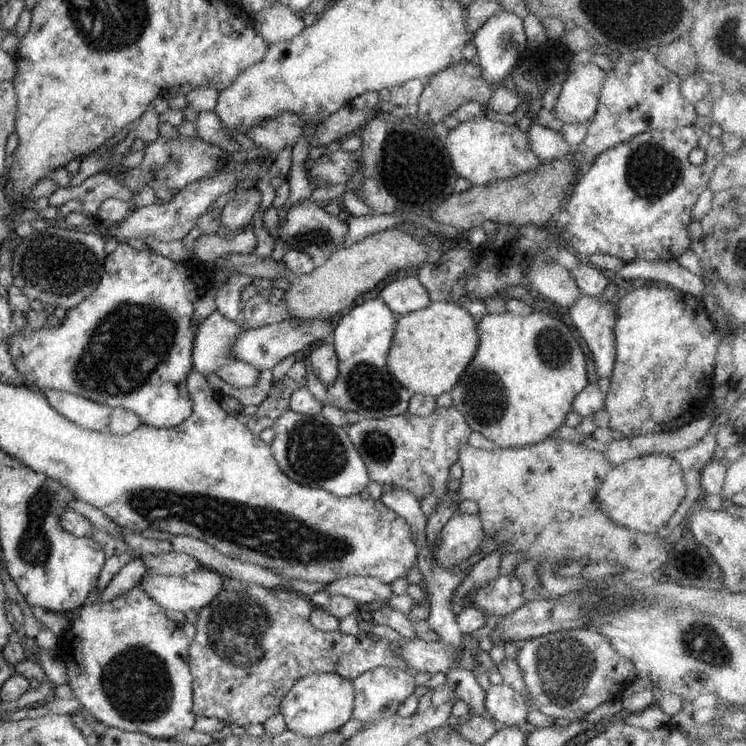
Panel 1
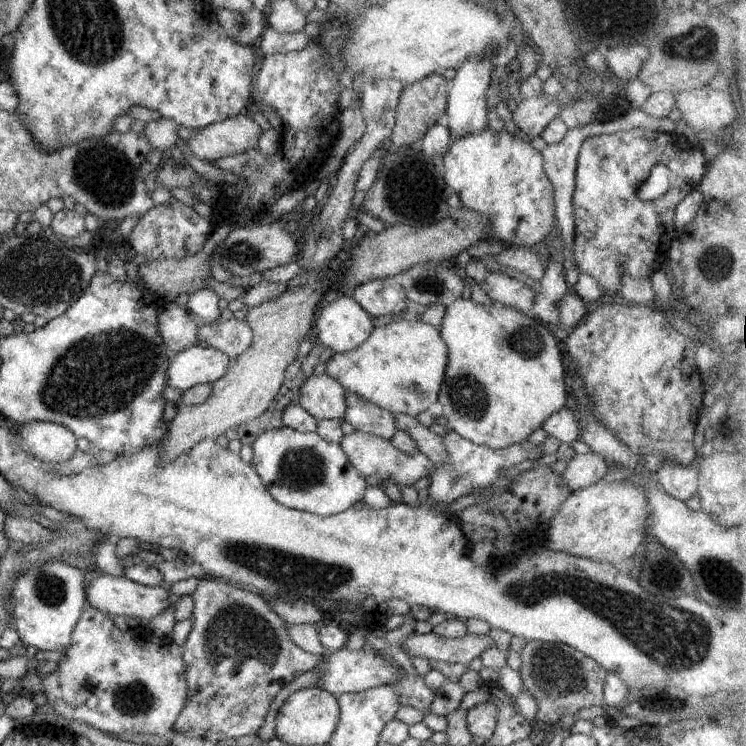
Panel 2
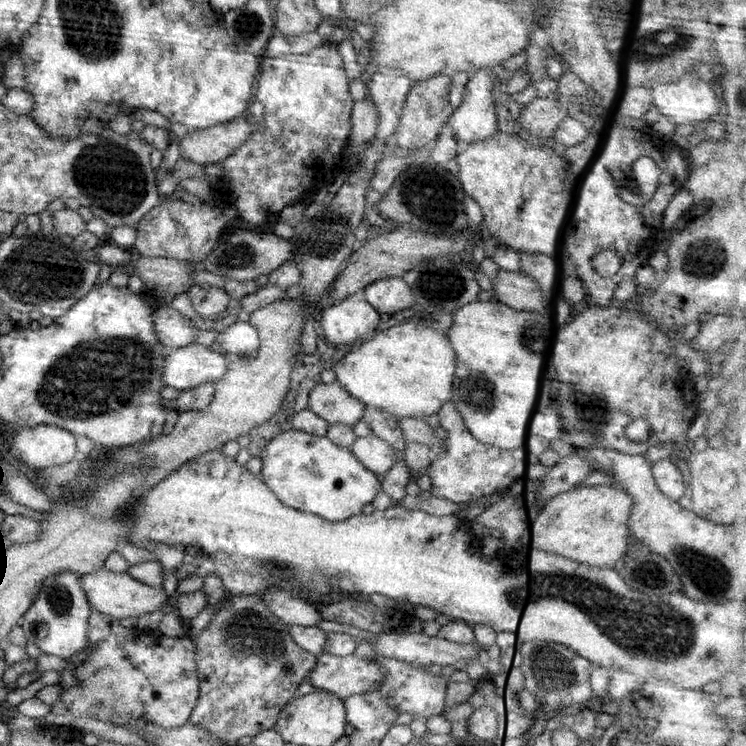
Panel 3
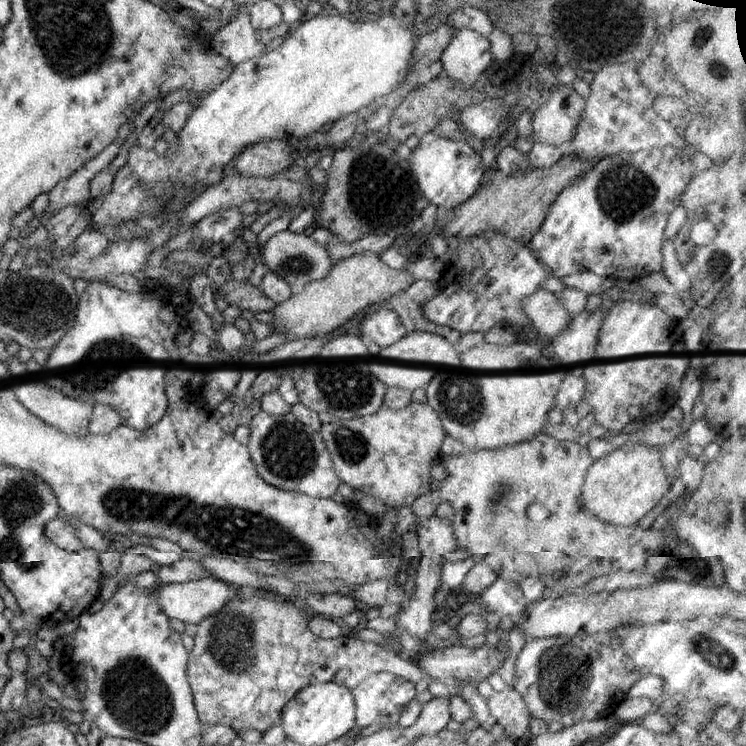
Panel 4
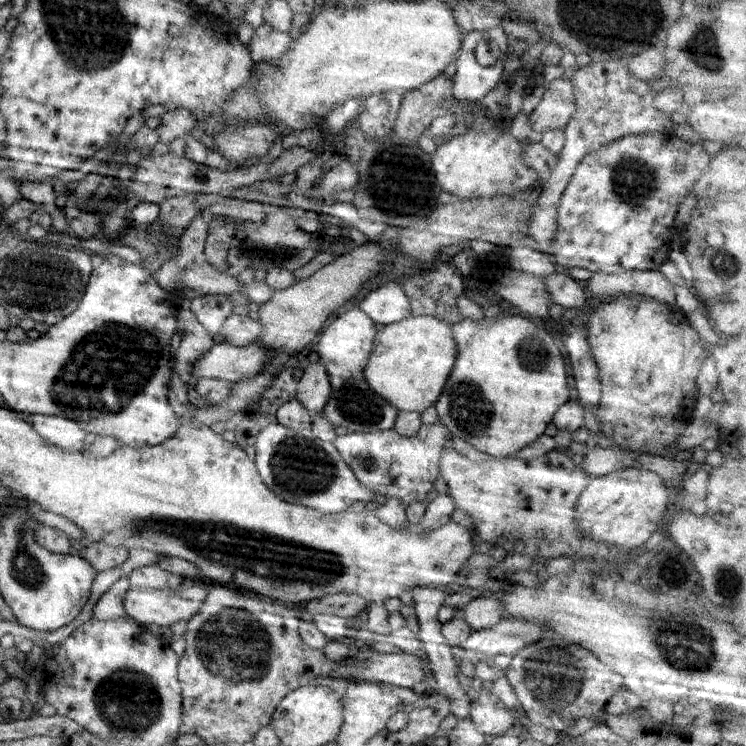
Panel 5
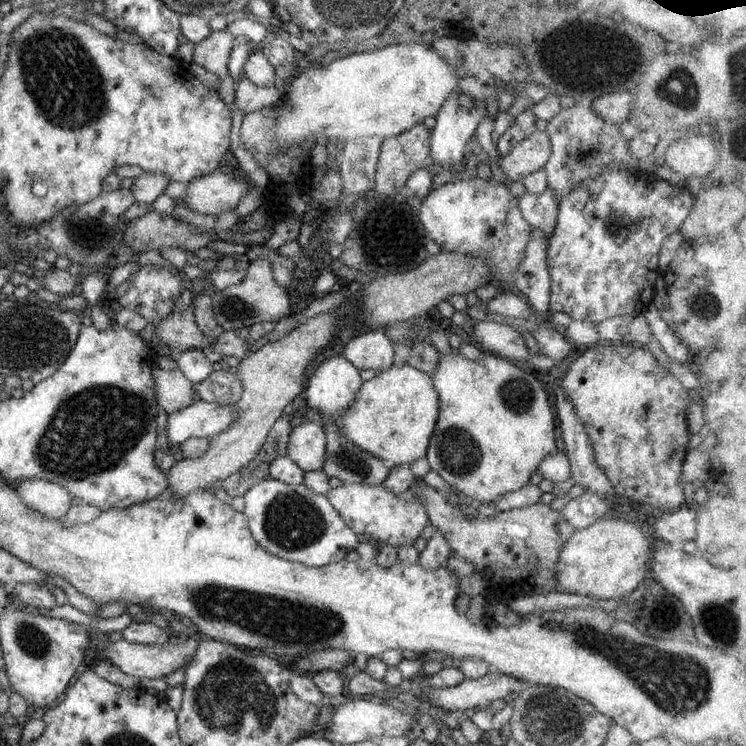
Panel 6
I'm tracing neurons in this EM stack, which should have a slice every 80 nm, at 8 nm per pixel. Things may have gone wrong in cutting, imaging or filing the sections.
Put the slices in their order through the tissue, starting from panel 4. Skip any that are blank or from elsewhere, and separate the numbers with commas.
4, 1, 5, 6, 2, 3

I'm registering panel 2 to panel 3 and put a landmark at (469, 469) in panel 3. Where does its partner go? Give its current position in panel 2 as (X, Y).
(459, 467)

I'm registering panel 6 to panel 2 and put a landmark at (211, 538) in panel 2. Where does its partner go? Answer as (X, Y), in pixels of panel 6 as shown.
(204, 594)

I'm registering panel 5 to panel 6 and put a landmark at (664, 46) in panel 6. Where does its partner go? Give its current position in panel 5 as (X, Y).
(687, 4)

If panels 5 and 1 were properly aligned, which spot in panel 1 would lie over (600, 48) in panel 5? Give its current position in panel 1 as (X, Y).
(621, 38)

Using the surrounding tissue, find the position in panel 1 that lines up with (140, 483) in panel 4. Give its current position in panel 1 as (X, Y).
(164, 479)

